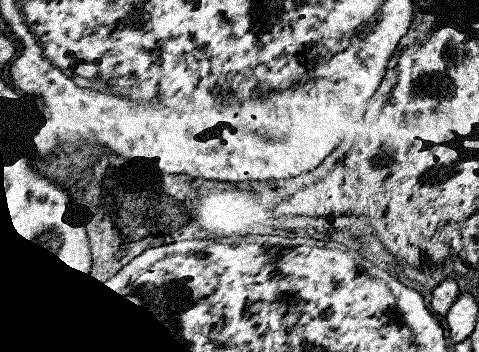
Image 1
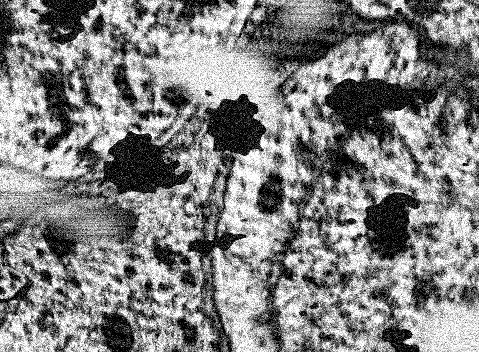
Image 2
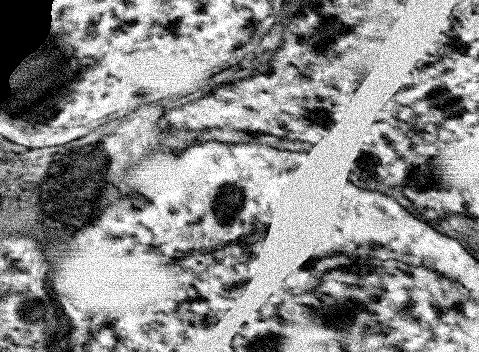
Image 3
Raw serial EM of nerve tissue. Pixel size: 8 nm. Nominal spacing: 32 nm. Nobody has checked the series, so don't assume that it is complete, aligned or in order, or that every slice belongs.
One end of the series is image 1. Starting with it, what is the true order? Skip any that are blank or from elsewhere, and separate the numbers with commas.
1, 3, 2

